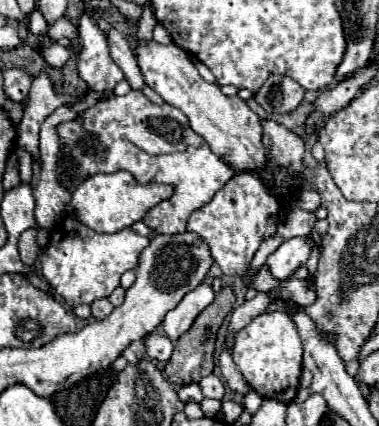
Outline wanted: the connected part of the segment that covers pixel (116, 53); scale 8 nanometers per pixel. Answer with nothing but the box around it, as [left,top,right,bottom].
[98,20,146,90]

